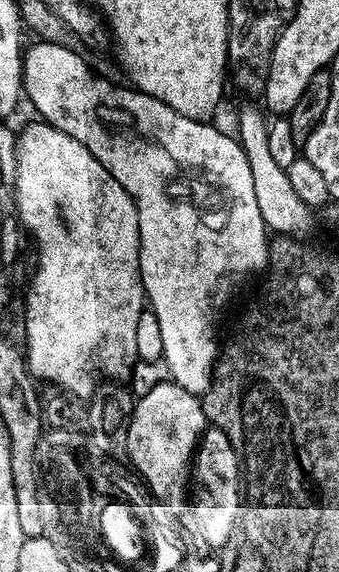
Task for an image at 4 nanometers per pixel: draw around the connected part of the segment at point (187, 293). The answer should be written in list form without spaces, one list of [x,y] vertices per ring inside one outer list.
[[[49,41],[33,42],[29,48],[23,52],[21,62],[22,89],[24,99],[33,103],[33,108],[38,112],[40,119],[46,124],[50,124],[56,131],[67,134],[70,140],[79,142],[91,150],[91,154],[101,165],[113,175],[115,182],[123,186],[123,190],[133,199],[133,205],[139,218],[139,270],[141,271],[141,284],[145,288],[145,298],[148,307],[159,318],[159,334],[163,338],[163,363],[169,368],[169,375],[172,383],[183,386],[193,396],[204,397],[205,392],[213,381],[213,370],[219,355],[219,344],[216,344],[217,332],[213,329],[213,323],[217,320],[217,315],[225,308],[225,303],[229,300],[229,295],[248,278],[252,272],[258,274],[266,271],[269,263],[270,237],[263,218],[259,214],[259,202],[255,202],[255,181],[251,178],[251,166],[247,162],[247,154],[241,148],[241,141],[229,136],[225,132],[220,132],[217,128],[212,128],[212,123],[203,120],[192,120],[183,114],[179,114],[173,109],[172,104],[159,102],[157,96],[151,96],[144,90],[136,87],[116,88],[109,80],[104,80],[101,76],[96,76],[89,69],[89,64],[72,47],[65,45],[55,45]]]

